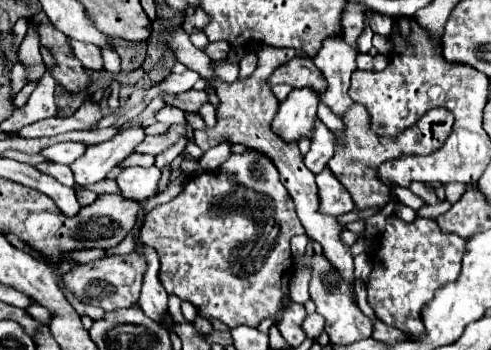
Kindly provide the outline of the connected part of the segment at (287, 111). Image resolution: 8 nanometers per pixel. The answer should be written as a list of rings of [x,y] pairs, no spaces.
[[[296,88],[280,102],[278,114],[272,122],[274,132],[286,142],[298,142],[304,136],[312,136],[312,126],[318,110],[318,94],[312,88]]]

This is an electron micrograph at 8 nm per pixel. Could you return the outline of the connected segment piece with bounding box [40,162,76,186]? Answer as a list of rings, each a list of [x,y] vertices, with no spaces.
[[[42,162],[42,164],[40,164],[40,170],[42,170],[44,174],[50,174],[52,178],[60,180],[60,182],[66,184],[66,186],[76,186],[76,182],[74,182],[74,178],[72,178],[72,170],[70,170],[70,167],[67,165]]]

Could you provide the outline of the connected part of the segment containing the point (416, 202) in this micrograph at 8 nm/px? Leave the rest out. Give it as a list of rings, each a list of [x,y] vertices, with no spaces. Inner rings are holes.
[[[396,186],[391,189],[391,192],[397,196],[401,203],[411,207],[415,211],[424,205],[422,198],[416,196],[409,188]]]

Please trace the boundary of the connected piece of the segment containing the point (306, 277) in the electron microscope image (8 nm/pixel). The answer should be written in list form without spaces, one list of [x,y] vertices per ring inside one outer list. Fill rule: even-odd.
[[[305,268],[296,270],[289,282],[290,298],[298,304],[305,304],[310,298],[309,282],[311,279],[311,270]]]

